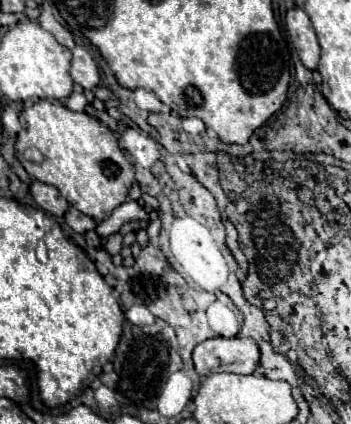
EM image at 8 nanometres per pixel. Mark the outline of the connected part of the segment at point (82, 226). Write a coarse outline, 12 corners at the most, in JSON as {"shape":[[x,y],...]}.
{"shape":[[70,208],[68,226],[84,234],[98,226],[94,218]]}

